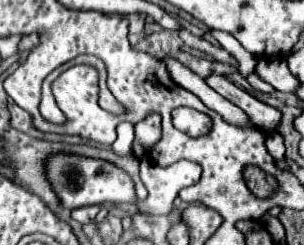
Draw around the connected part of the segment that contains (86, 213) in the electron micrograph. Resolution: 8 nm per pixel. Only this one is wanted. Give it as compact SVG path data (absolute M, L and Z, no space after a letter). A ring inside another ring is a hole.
M84 206L84 208L76 208L76 210L72 210L72 218L78 220L80 224L88 224L88 222L92 222L92 220L96 218L98 210L100 210L100 206Z

